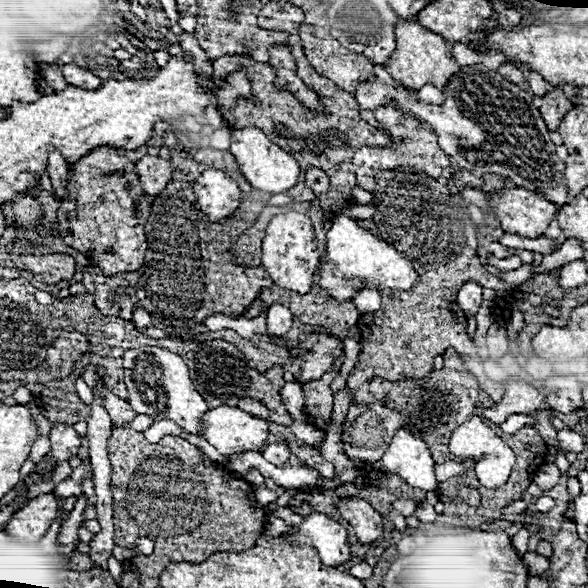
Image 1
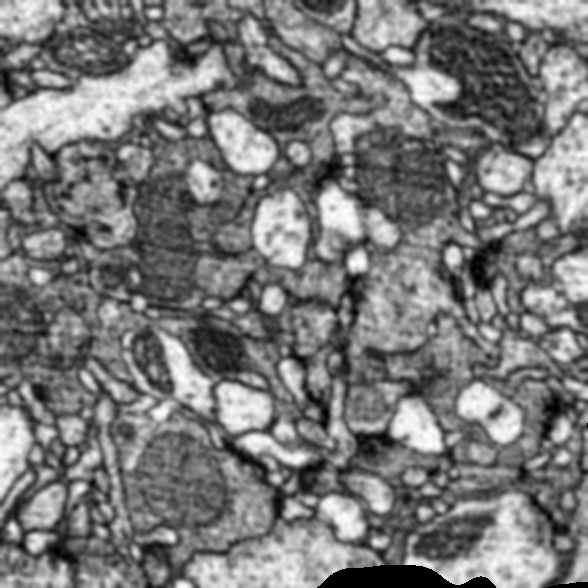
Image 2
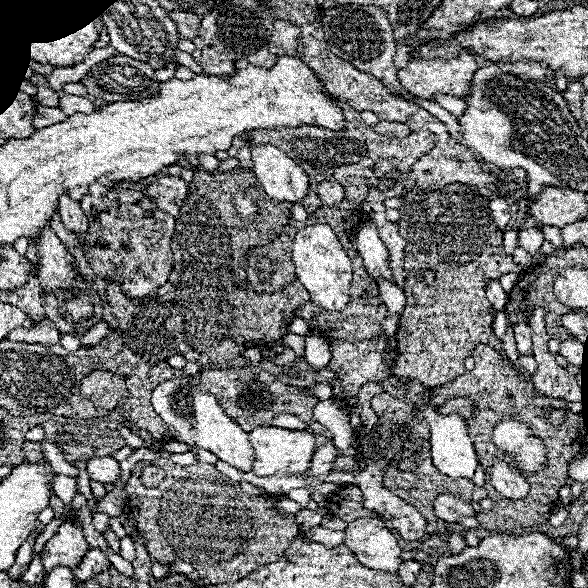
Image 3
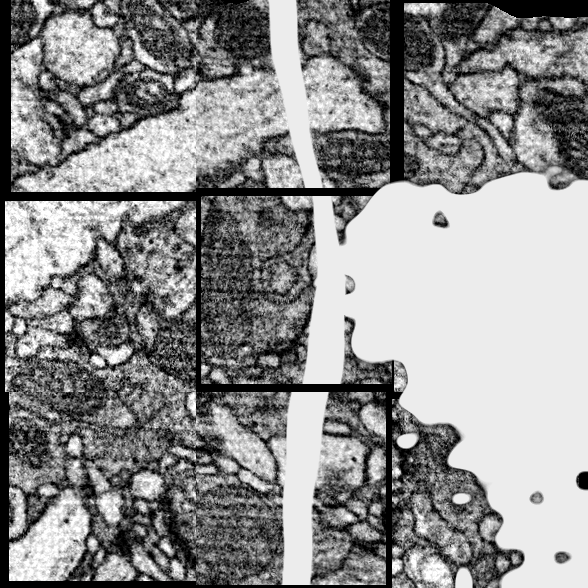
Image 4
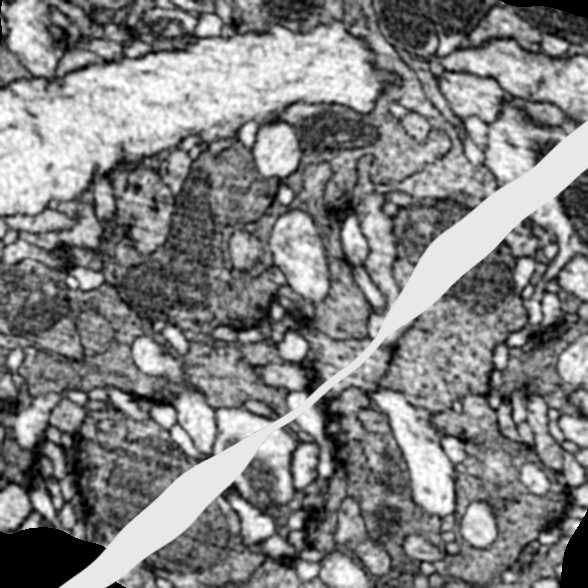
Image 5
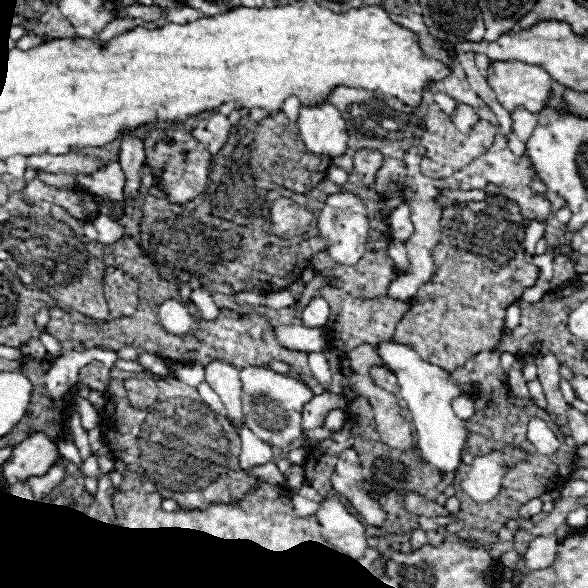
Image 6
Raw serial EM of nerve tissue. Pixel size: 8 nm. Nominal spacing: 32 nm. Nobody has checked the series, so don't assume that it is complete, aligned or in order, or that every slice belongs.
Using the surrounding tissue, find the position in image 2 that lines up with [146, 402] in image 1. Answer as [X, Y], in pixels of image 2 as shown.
[148, 381]

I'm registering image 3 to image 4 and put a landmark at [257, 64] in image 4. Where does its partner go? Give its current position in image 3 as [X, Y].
[251, 62]

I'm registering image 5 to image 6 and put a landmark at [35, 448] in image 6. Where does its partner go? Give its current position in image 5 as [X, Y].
[7, 503]

